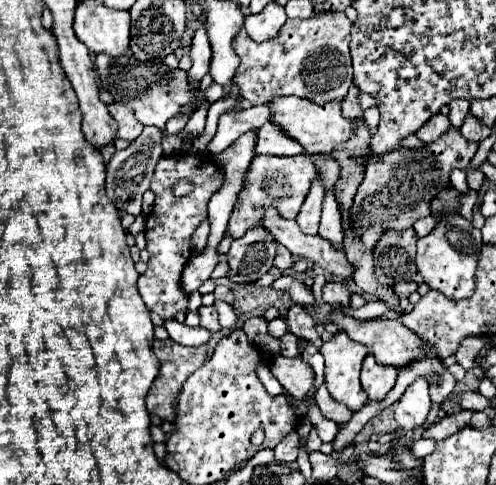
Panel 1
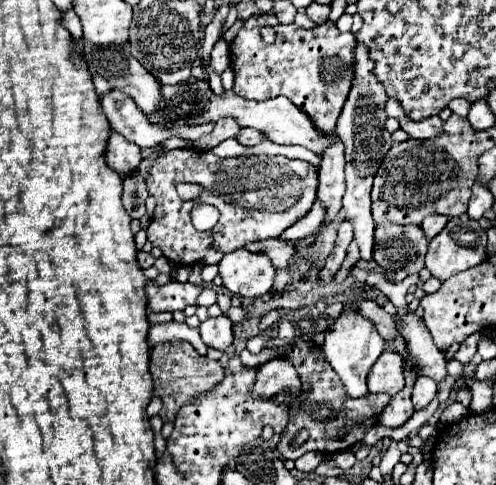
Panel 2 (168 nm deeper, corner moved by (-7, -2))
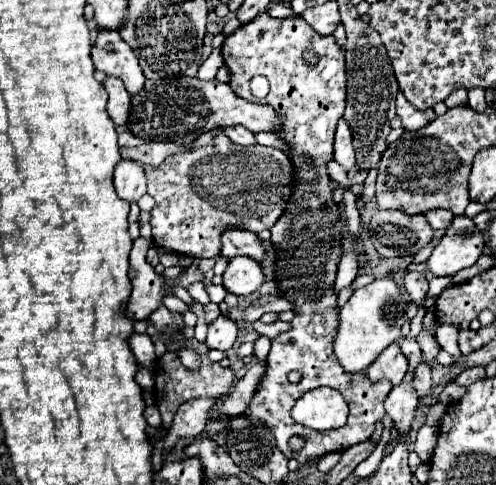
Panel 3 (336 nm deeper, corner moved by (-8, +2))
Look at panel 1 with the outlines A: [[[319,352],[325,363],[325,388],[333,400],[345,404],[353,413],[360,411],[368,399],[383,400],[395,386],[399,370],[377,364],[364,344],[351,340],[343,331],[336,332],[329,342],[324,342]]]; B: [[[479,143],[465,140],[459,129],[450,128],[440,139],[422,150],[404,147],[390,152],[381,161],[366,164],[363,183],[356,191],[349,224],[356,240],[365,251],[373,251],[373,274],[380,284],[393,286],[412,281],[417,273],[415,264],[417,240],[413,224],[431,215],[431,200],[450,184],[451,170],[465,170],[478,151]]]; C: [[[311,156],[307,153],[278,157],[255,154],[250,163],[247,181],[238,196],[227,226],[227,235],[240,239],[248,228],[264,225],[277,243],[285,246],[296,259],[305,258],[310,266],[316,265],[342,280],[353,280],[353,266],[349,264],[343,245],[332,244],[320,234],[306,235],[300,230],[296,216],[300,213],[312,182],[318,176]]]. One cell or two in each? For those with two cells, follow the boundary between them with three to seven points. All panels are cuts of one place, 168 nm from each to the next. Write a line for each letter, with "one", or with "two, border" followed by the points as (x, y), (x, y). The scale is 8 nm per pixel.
A: two, border (368, 352), (361, 363), (359, 380), (361, 388), (369, 398)
B: two, border (412, 227), (403, 230), (388, 229), (377, 240), (373, 250)
C: two, border (295, 219), (286, 218), (272, 206), (268, 206), (262, 213), (262, 223)

